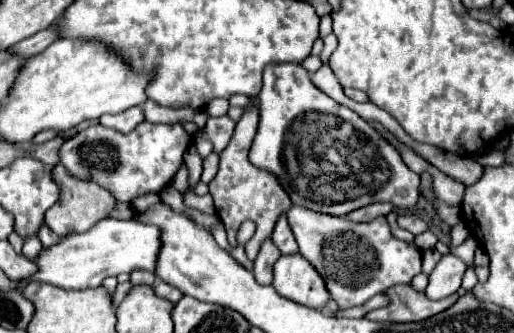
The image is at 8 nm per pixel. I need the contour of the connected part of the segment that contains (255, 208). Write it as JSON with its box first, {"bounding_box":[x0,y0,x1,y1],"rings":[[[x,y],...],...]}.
{"bounding_box":[209,98,291,260],"rings":[[[251,98],[251,100],[253,100],[253,104],[251,104],[249,108],[245,108],[241,120],[239,120],[237,126],[235,126],[233,138],[229,140],[227,148],[221,152],[219,172],[217,172],[217,176],[209,182],[209,192],[211,192],[213,200],[215,200],[217,216],[219,216],[221,222],[225,224],[227,238],[229,238],[229,244],[231,244],[233,248],[237,246],[235,234],[237,234],[237,230],[239,230],[239,224],[241,224],[243,220],[253,220],[253,222],[257,224],[257,230],[255,230],[253,238],[245,244],[245,254],[247,254],[247,258],[249,258],[249,260],[255,260],[261,242],[271,236],[277,218],[291,208],[291,200],[289,200],[289,194],[281,188],[281,184],[279,184],[279,180],[277,180],[275,174],[271,174],[269,170],[257,168],[257,166],[251,164],[249,158],[247,158],[249,146],[251,146],[253,136],[255,136],[257,126],[259,126],[259,106],[257,106],[257,100],[255,100],[255,98]]]}

